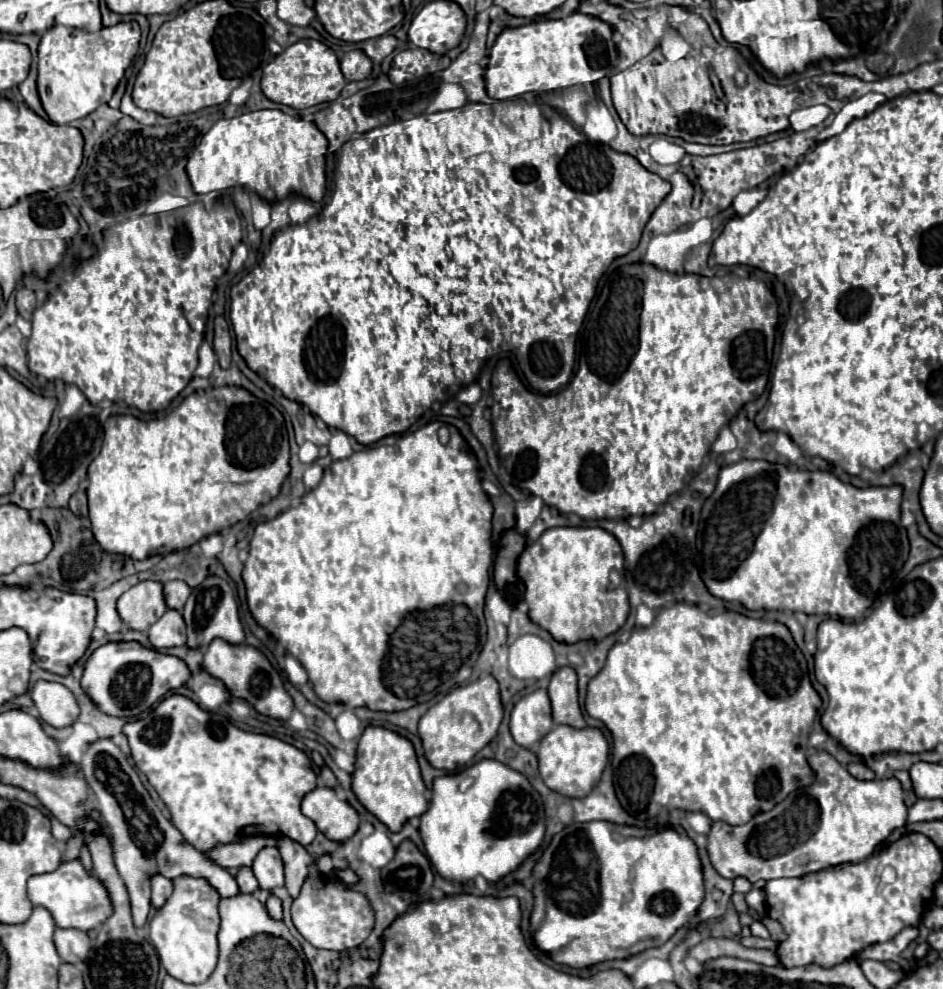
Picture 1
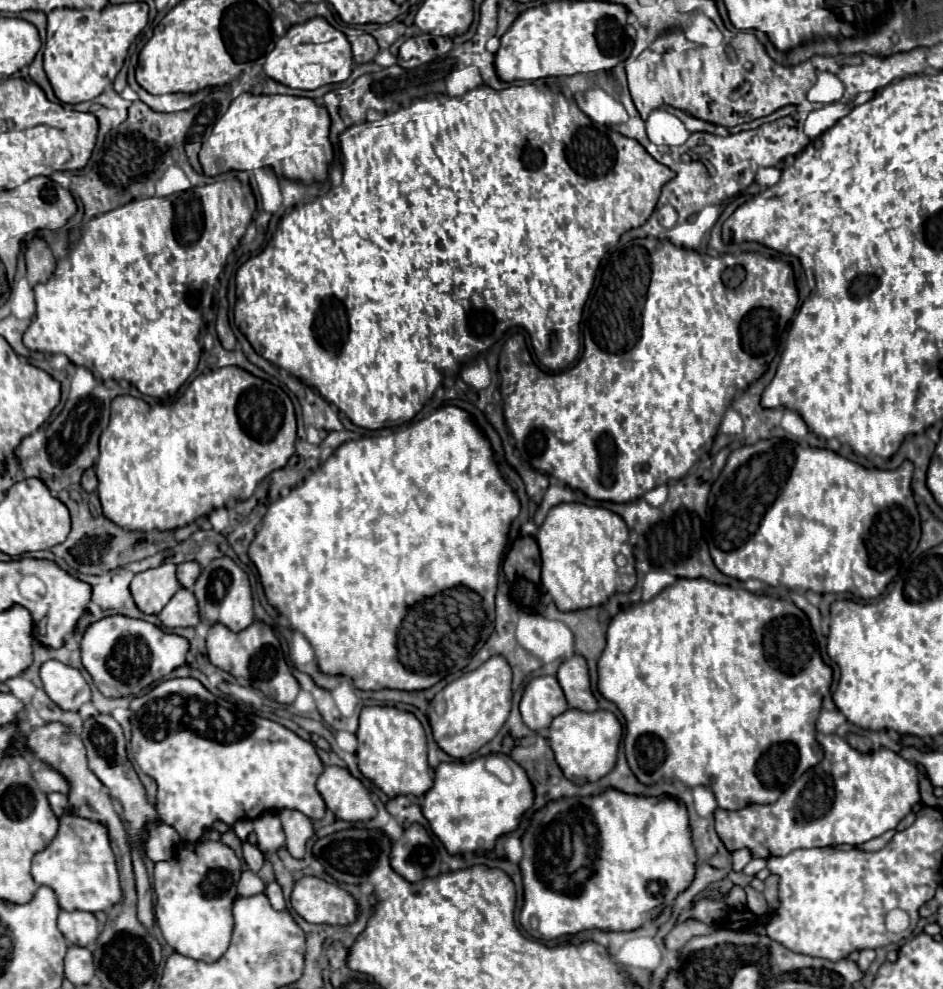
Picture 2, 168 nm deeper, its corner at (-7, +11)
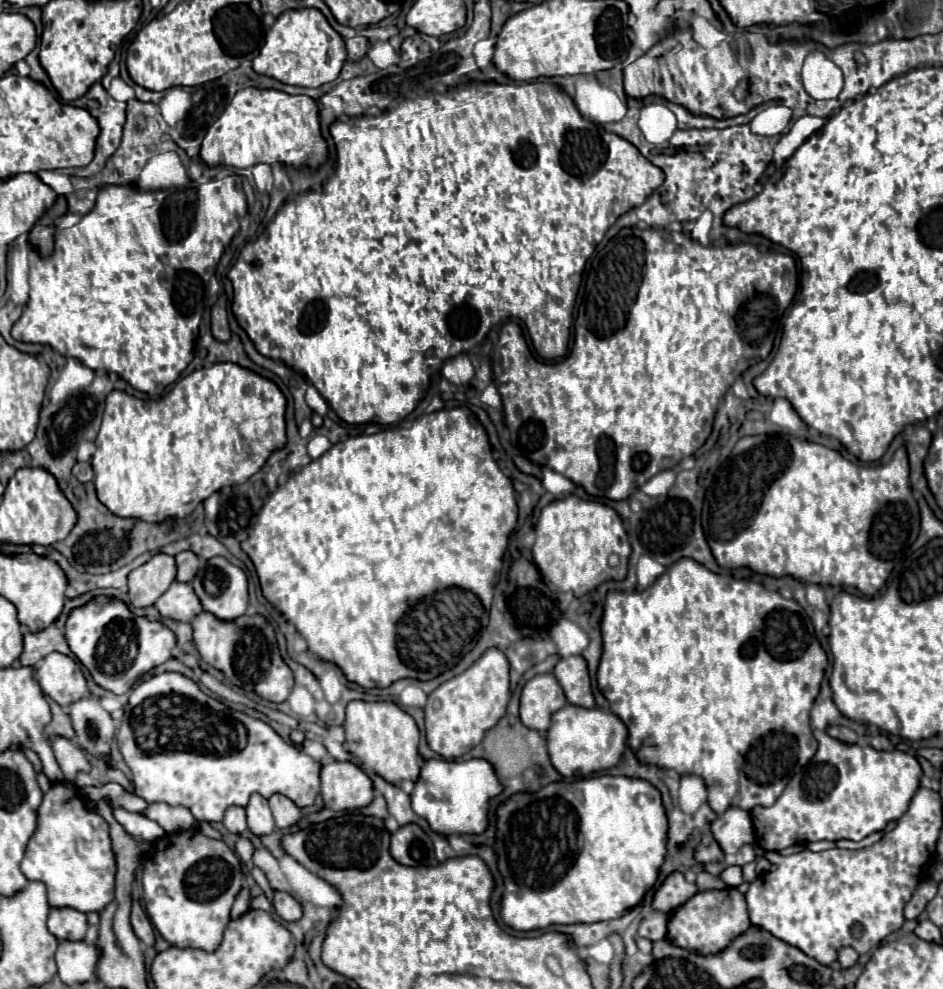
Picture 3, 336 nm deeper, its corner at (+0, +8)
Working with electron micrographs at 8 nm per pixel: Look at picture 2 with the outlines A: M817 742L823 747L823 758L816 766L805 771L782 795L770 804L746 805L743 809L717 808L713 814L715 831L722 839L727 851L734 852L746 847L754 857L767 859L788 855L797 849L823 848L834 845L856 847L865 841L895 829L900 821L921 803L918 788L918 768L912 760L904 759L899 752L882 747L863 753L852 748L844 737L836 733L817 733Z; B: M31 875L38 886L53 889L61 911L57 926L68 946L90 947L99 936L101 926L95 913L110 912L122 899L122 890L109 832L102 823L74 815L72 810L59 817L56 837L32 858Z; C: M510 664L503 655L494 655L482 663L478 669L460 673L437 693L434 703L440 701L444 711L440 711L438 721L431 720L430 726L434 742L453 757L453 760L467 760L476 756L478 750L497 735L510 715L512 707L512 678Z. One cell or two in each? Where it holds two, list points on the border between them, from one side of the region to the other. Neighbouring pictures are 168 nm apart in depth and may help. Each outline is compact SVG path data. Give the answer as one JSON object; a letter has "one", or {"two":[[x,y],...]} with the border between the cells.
{"A":"one","B":{"two":[[61,910],[85,910],[93,914]]},"C":"one"}

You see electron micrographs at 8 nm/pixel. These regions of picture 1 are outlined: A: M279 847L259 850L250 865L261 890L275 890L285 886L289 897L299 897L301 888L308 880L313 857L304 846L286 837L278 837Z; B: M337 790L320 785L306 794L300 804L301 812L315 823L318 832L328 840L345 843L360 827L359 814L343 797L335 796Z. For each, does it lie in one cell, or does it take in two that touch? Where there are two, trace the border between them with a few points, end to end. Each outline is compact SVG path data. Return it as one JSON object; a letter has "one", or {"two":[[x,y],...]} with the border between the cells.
{"A":{"two":[[278,847],[283,864],[284,885]]},"B":"one"}

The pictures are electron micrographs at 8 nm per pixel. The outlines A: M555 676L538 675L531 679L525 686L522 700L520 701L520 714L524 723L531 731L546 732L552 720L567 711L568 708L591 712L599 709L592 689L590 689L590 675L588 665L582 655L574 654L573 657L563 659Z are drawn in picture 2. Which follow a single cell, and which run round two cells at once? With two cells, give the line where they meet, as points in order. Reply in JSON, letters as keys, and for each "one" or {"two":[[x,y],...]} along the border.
{"A":{"two":[[555,676],[562,692],[569,707]]}}

